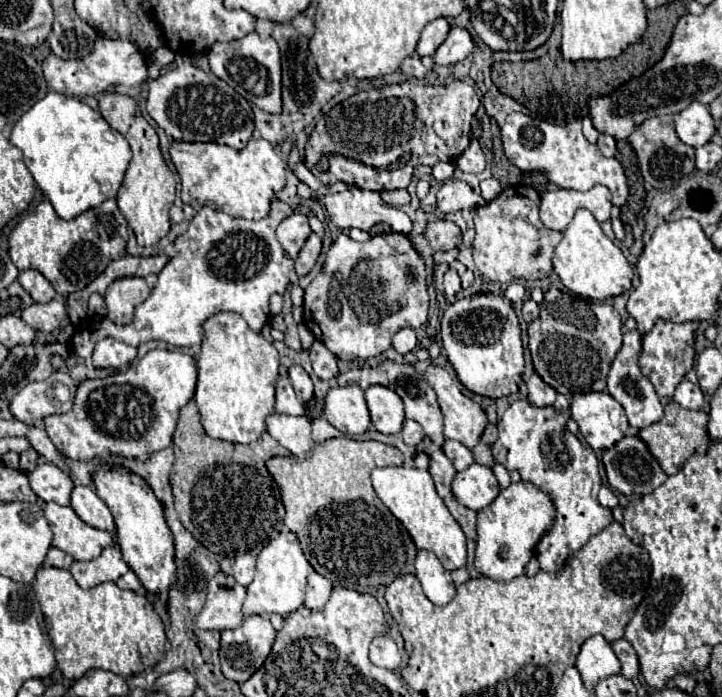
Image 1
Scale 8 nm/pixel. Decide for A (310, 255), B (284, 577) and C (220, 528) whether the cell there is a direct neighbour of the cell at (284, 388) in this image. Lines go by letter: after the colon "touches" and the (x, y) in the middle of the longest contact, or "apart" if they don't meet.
A: apart
B: apart
C: apart

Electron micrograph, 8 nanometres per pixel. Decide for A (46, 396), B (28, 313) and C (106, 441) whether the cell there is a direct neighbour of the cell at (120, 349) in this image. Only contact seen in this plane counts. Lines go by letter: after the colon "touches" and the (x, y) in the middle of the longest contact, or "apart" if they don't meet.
A: apart
B: apart
C: touches (124, 368)

